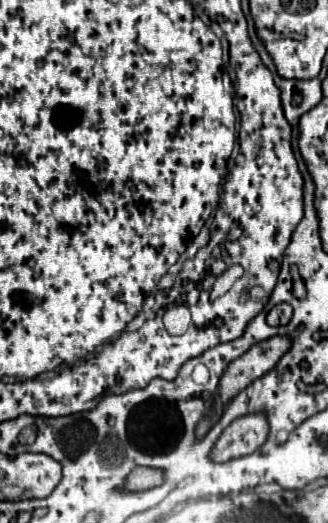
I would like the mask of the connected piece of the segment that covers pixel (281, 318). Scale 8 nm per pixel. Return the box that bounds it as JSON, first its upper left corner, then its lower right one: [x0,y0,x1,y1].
[266,302,292,326]

